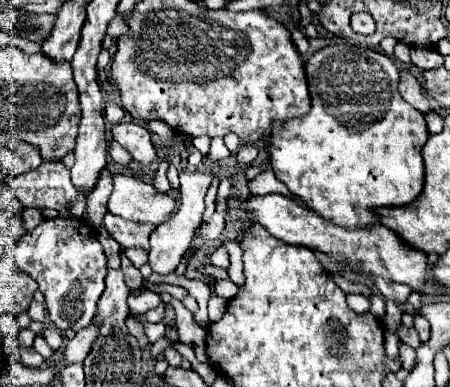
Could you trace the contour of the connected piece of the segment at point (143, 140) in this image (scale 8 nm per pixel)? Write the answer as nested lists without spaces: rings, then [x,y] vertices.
[[[118,123],[112,127],[112,139],[116,143],[120,143],[124,149],[128,149],[138,163],[148,165],[158,159],[152,137],[150,137],[148,129],[142,125]]]

